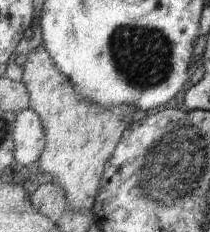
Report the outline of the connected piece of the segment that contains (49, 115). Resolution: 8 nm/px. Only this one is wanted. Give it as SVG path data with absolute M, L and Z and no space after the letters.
M42 43L27 54L23 69L22 81L29 92L29 108L40 117L47 140L38 160L40 172L48 172L54 176L54 183L65 190L68 204L72 210L91 214L106 161L112 156L117 144L121 142L123 132L128 128L130 122L133 122L132 116L139 116L139 111L130 105L104 108L102 105L95 105L93 102L87 101L74 90L71 82L58 70Z

